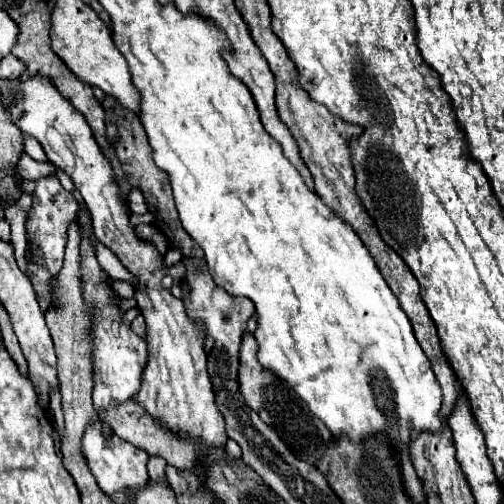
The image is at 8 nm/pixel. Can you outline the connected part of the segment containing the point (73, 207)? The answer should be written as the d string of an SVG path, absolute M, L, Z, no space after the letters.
M55 174L39 178L35 182L35 192L31 196L33 196L33 206L27 216L27 240L29 240L29 246L33 246L33 248L37 246L41 250L47 270L53 276L57 276L61 270L61 264L63 264L63 250L67 244L67 228L71 224L71 218L77 218L79 204L73 198L73 194L69 194L61 186L61 182Z

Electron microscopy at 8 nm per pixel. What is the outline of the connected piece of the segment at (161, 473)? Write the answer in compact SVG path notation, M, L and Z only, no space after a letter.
M151 456L147 468L149 468L149 478L151 478L153 482L159 482L159 484L169 486L167 476L165 476L165 466L167 466L167 462L165 462L161 456Z

